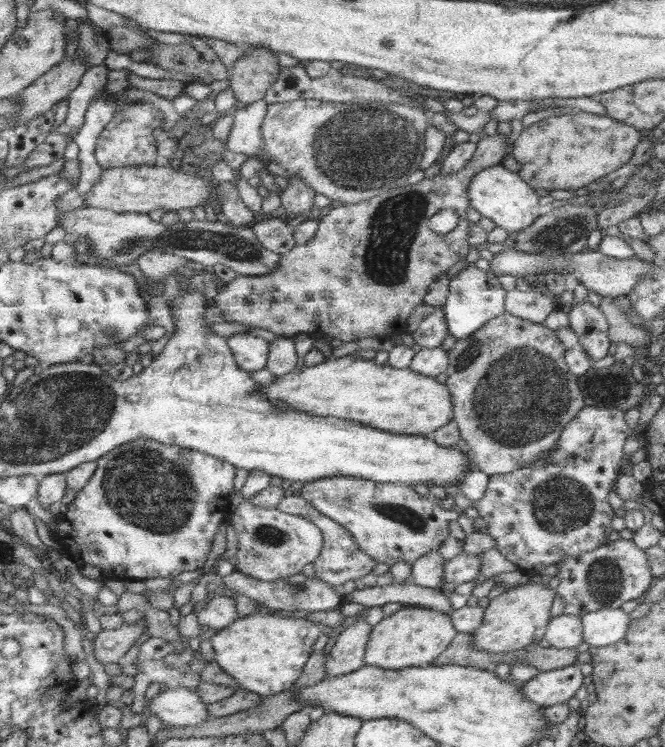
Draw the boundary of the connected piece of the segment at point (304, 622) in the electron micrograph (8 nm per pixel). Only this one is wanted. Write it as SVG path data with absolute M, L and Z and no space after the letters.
M251 613L239 618L234 624L226 627L212 636L211 642L215 651L215 661L235 680L239 681L242 690L252 691L256 694L269 698L284 691L291 691L301 679L305 666L308 664L313 653L313 646L317 638L325 633L326 627L314 624L308 619L279 617L277 614Z

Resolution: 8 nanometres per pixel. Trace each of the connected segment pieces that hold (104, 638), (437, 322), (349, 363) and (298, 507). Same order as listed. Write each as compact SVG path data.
M143 618L137 624L128 624L116 630L102 630L90 640L93 643L93 655L96 663L101 666L105 664L118 663L124 660L124 655L135 646L139 636L147 633L146 620Z
M435 307L435 311L425 316L411 335L414 342L422 348L437 348L443 345L443 341L449 336L445 307Z
M354 353L326 358L317 365L303 366L301 371L293 369L289 374L276 377L269 385L259 385L259 392L271 401L283 400L295 410L309 412L315 416L334 416L338 419L359 421L371 428L391 433L429 436L455 418L453 396L446 383L441 384L435 380L435 377L423 376L411 368L400 369L389 364L377 364L375 360L364 360Z
M292 494L281 499L278 508L283 512L293 513L313 521L323 532L322 551L319 557L315 559L315 562L313 562L317 577L326 579L327 582L332 584L340 585L344 582L349 582L349 580L356 581L365 575L371 574L373 568L377 566L377 560L373 559L369 553L359 547L359 543L353 538L353 533L349 529L337 523L336 520L333 520L333 517L329 517L319 511L313 503L309 502L301 494Z

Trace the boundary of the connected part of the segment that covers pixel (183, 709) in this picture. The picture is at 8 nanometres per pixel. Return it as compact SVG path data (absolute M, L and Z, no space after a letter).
M187 688L168 689L153 698L146 698L146 702L151 714L171 727L201 725L212 716L205 702Z

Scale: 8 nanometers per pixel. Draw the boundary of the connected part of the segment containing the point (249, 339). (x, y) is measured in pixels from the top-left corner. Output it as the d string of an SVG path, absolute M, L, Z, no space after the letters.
M233 334L229 336L228 345L241 369L251 372L267 368L271 346L267 340L250 334Z

